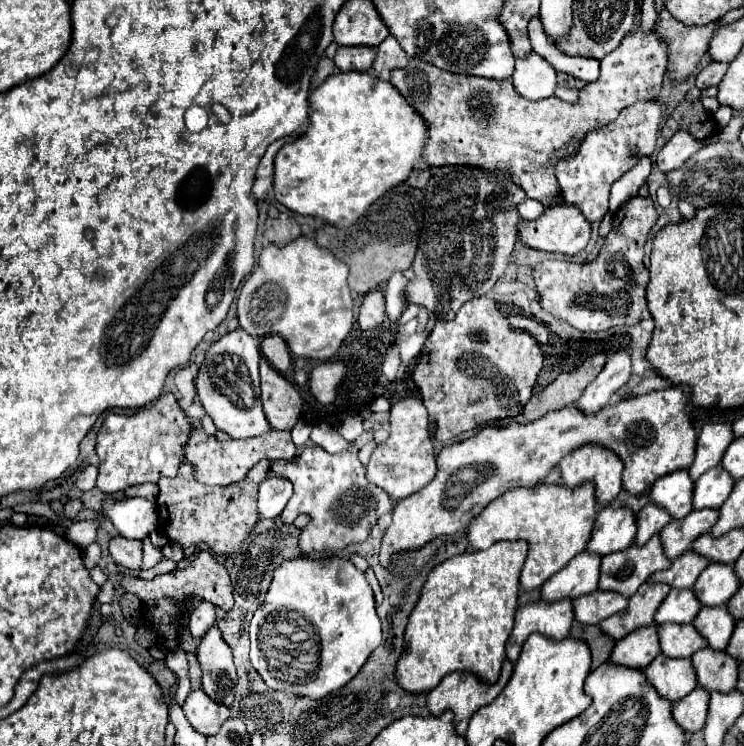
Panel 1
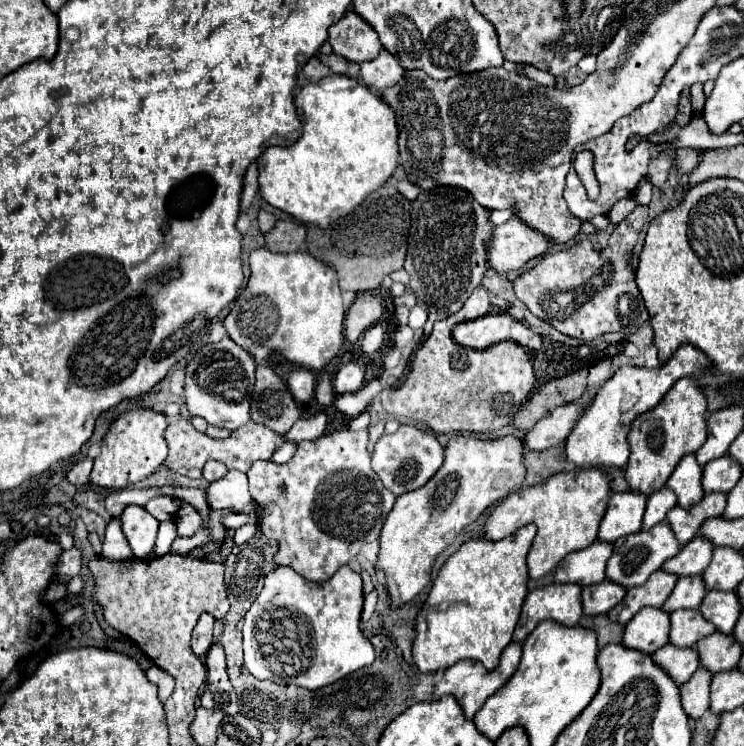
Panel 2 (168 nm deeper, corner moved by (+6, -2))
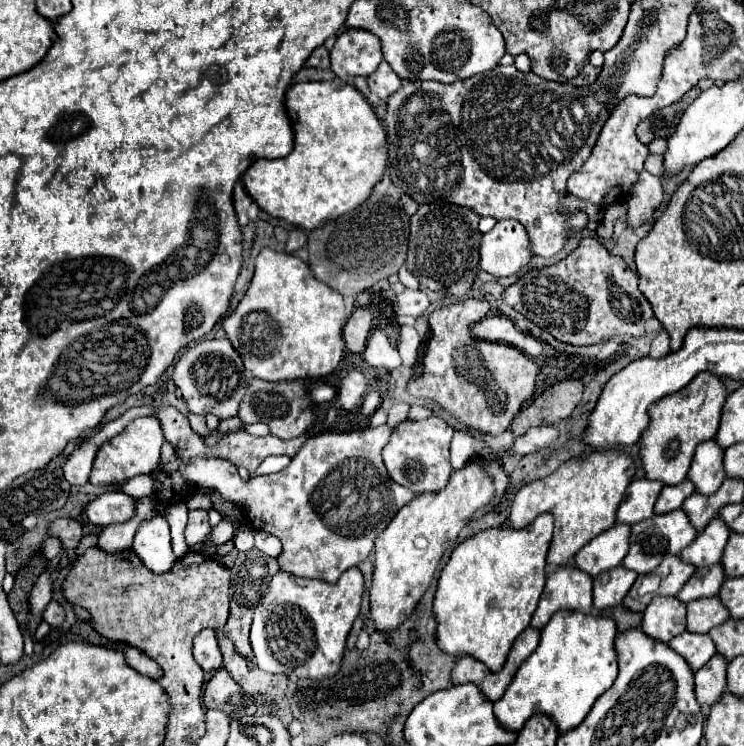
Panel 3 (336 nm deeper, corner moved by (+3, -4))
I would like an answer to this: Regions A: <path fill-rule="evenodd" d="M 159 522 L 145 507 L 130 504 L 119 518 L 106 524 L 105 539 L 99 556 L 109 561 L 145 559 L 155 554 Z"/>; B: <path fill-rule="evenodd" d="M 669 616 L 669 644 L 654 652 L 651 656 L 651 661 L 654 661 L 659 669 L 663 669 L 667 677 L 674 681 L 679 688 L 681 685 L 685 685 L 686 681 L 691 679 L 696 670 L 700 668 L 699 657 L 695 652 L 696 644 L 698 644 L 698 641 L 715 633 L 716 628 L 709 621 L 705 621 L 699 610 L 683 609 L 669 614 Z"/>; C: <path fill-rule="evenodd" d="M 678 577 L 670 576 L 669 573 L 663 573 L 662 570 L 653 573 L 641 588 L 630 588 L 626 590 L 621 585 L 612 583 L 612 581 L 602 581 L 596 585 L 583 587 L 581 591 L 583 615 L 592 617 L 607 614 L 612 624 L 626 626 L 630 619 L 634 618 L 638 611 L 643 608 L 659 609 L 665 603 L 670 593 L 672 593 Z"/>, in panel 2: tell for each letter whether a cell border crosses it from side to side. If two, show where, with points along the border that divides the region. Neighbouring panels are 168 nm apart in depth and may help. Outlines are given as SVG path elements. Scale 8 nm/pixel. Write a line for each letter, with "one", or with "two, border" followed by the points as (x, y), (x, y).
A: two, border (119, 518), (122, 534), (135, 557)
B: two, border (669, 644), (674, 647), (694, 648)
C: two, border (626, 590), (621, 600), (606, 613)

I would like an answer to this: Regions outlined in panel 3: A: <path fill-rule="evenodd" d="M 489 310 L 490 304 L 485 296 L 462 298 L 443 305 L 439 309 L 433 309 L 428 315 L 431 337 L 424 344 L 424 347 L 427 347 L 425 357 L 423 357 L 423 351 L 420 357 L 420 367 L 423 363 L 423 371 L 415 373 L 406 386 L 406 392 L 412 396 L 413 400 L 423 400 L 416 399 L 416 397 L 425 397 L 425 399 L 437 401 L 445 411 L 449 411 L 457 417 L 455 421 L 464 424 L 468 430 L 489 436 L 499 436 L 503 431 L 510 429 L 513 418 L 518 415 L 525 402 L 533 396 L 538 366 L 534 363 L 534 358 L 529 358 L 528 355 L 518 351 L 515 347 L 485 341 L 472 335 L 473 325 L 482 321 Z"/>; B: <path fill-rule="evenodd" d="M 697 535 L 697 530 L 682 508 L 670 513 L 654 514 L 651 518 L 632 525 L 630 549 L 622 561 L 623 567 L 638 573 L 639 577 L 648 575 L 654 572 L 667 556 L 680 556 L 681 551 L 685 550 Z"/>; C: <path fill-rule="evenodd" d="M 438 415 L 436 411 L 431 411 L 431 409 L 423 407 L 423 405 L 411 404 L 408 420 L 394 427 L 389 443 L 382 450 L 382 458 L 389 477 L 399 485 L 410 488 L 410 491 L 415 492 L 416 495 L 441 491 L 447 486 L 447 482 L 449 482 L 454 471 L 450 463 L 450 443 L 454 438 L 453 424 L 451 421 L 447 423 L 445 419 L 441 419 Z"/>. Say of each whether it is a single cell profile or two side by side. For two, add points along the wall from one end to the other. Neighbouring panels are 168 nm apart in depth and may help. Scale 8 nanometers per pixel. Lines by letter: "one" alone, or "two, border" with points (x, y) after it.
A: one
B: one
C: two, border (435, 414), (422, 419), (408, 420)

